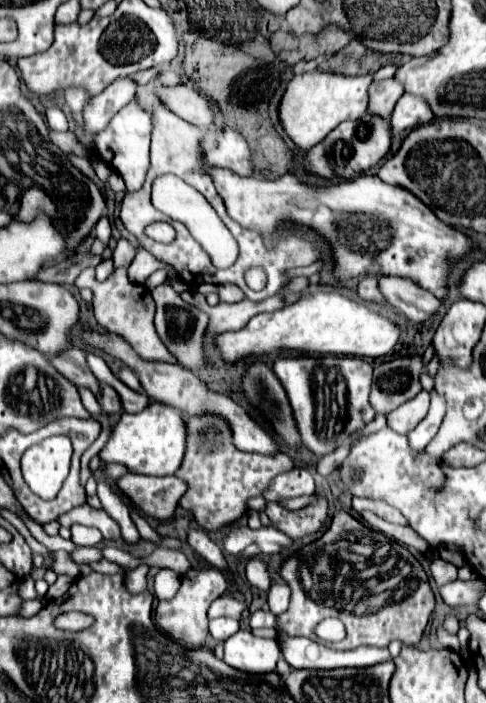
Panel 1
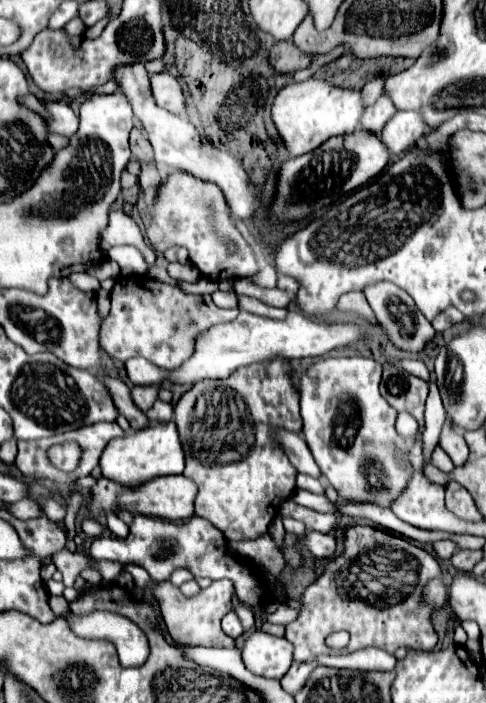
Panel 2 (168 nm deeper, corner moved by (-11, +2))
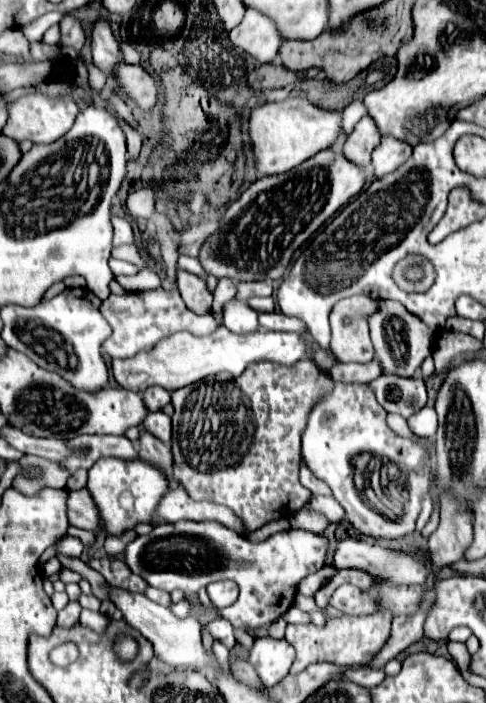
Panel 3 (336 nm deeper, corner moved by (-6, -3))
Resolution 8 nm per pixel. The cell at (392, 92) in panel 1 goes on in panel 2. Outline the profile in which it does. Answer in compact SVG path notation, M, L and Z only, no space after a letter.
M380 96L376 100L376 104L372 104L370 108L364 110L364 116L360 120L360 128L380 134L384 124L394 116L394 112L396 112L396 108L392 106L392 100L388 100L388 96Z

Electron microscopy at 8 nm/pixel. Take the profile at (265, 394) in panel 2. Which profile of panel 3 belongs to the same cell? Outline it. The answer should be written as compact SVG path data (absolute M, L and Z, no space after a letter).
M301 359L297 361L295 365L279 365L275 361L257 361L257 363L251 363L237 379L231 379L231 377L207 377L203 381L197 381L193 385L187 385L187 387L181 387L177 391L171 393L171 403L175 407L175 413L173 413L173 457L175 457L175 463L173 463L173 477L179 485L183 485L187 489L187 493L195 499L195 501L209 501L209 503L217 503L217 505L225 505L229 507L241 521L243 521L243 527L245 531L241 535L247 535L259 527L263 527L265 523L269 521L275 521L275 519L283 519L283 517L291 517L293 513L297 513L311 497L311 491L305 489L301 483L299 483L299 461L301 461L301 433L303 433L303 425L307 421L307 413L311 411L311 405L315 405L315 401L319 399L319 393L327 393L327 389L331 389L331 379L327 373L321 373L315 363L311 359Z

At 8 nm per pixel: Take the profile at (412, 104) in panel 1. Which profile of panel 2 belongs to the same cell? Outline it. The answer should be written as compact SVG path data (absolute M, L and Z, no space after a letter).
M396 112L384 126L380 140L388 148L390 156L396 158L412 148L424 136L424 132L426 126L416 112Z

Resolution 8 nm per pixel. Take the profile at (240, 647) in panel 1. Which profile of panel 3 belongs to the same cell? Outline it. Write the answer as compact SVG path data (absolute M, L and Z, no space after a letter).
M257 637L249 651L249 663L255 667L263 685L277 685L287 673L295 659L295 649L285 639Z

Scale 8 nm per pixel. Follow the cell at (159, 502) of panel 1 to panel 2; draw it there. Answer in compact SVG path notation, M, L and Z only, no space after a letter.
M162 476L148 484L142 484L138 488L126 488L126 486L114 484L112 480L100 478L90 488L90 494L92 494L92 498L88 502L88 510L92 516L114 512L114 506L116 506L118 510L124 510L130 514L156 516L156 518L166 518L166 520L186 520L186 518L194 516L196 484L192 484L192 480L188 480L186 476Z

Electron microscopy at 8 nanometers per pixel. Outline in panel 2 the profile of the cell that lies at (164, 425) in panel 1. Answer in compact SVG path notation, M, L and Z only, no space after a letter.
M174 422L168 424L150 424L146 430L130 432L126 438L114 438L102 452L100 470L104 478L134 488L142 486L158 476L182 474L184 470L184 450L178 438L178 430Z

